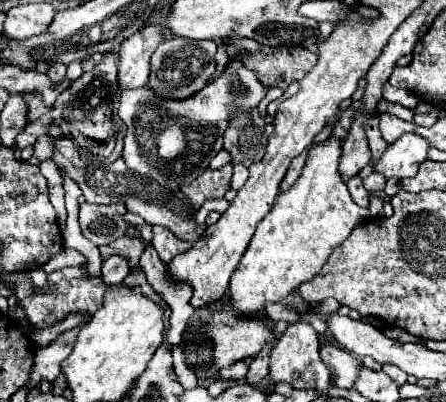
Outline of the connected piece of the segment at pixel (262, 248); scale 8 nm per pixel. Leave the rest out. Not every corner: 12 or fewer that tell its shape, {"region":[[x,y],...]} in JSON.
{"region":[[309,152],[235,268],[239,318],[311,280],[371,218],[339,176]]}

